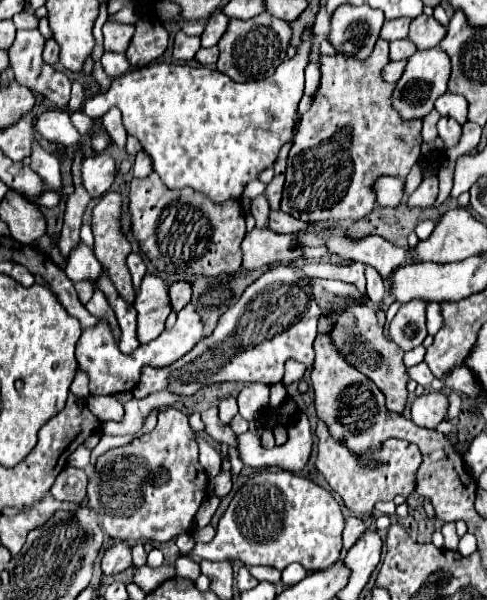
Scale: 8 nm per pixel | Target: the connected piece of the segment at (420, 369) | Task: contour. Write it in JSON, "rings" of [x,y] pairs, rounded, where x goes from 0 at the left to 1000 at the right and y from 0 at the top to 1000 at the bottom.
{"rings":[[[858,605],[858,608],[842,612],[842,628],[846,628],[858,642],[871,642],[871,645],[879,645],[879,642],[887,638],[887,632],[891,632],[891,625],[879,618],[879,608],[875,608],[875,605]]]}

